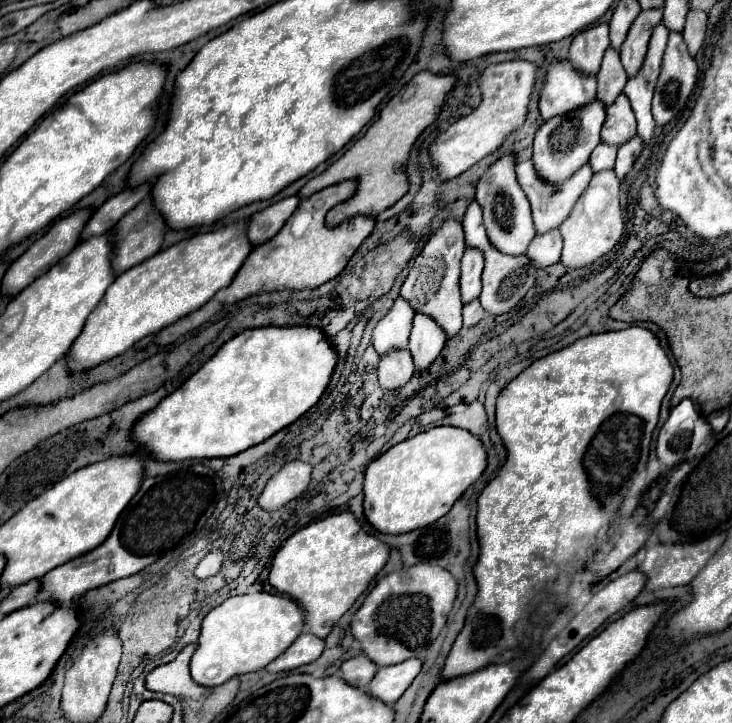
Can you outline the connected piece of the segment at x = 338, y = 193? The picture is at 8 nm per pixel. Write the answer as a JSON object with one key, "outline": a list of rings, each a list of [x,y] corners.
{"outline":[[[344,181],[332,187],[326,187],[318,193],[314,193],[308,199],[302,199],[296,213],[304,211],[312,215],[312,223],[308,225],[308,229],[304,231],[304,235],[294,237],[290,233],[290,225],[292,219],[284,225],[284,229],[268,243],[252,249],[252,253],[246,257],[244,265],[240,267],[240,271],[236,273],[236,277],[232,279],[232,283],[224,289],[220,289],[206,305],[202,305],[200,309],[196,309],[194,313],[178,319],[176,323],[172,323],[170,327],[162,329],[156,337],[154,343],[156,345],[170,345],[176,339],[180,339],[182,335],[188,335],[192,331],[196,331],[198,327],[202,327],[204,323],[208,323],[218,311],[222,311],[222,307],[232,305],[236,301],[242,301],[250,295],[258,295],[258,293],[278,293],[278,291],[304,291],[304,289],[316,289],[324,283],[328,283],[330,279],[334,279],[336,275],[340,275],[340,271],[346,267],[348,259],[354,255],[354,251],[360,247],[360,243],[370,235],[370,231],[374,229],[374,219],[372,217],[352,217],[348,221],[344,221],[342,225],[328,229],[324,225],[324,217],[328,213],[328,209],[332,209],[336,203],[346,201],[348,197],[352,197],[356,183],[354,181]]]}

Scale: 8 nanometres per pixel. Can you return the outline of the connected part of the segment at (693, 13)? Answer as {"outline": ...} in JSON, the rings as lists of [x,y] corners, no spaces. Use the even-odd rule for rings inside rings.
{"outline":[[[698,9],[688,11],[682,37],[684,37],[686,45],[688,45],[690,55],[696,55],[696,51],[700,49],[700,45],[702,45],[702,41],[706,37],[706,13],[704,11],[698,11]]]}

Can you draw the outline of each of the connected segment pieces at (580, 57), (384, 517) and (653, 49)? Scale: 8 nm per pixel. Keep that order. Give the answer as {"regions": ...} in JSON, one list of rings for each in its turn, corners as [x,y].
{"regions":[[[[596,23],[596,25],[588,27],[586,31],[580,31],[574,37],[568,57],[578,71],[596,75],[600,69],[602,55],[608,45],[610,45],[608,23]]],[[[432,427],[382,453],[366,467],[364,475],[364,517],[368,523],[390,535],[426,527],[446,515],[454,501],[486,469],[482,443],[458,427]]],[[[660,23],[652,31],[648,53],[644,57],[644,65],[640,67],[640,73],[636,73],[636,77],[628,77],[628,83],[624,87],[624,95],[630,99],[630,105],[638,121],[638,135],[644,139],[644,143],[650,141],[656,125],[650,113],[650,101],[660,73],[660,61],[666,49],[666,41],[668,41],[668,29],[664,23]]]]}

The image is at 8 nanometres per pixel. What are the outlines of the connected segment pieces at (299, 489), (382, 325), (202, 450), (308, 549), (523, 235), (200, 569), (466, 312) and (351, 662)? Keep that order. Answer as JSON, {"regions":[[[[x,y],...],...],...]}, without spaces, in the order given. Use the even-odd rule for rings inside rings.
{"regions":[[[[294,459],[282,465],[282,469],[266,481],[258,497],[258,505],[266,511],[276,511],[288,501],[298,499],[310,483],[310,471],[312,471],[312,465],[300,459]]],[[[398,297],[392,305],[392,309],[376,323],[372,345],[374,349],[384,355],[390,349],[404,349],[408,345],[408,335],[412,327],[414,309],[404,301],[404,297]]],[[[260,327],[246,329],[226,341],[214,357],[210,357],[180,389],[164,397],[152,411],[136,423],[136,445],[156,461],[216,459],[232,457],[272,437],[276,431],[302,417],[324,393],[332,369],[336,365],[336,349],[316,327]]],[[[350,511],[328,515],[298,529],[278,549],[270,569],[270,585],[292,597],[304,613],[308,631],[320,639],[332,631],[334,623],[368,589],[376,573],[386,565],[390,547],[368,535]]],[[[504,153],[492,163],[482,179],[476,185],[476,201],[480,203],[484,211],[484,227],[488,231],[488,239],[496,249],[500,249],[506,255],[522,255],[528,249],[528,243],[536,235],[536,229],[532,225],[532,215],[528,209],[528,199],[524,197],[524,191],[520,185],[516,185],[516,155]]],[[[214,549],[214,551],[210,551],[200,563],[198,563],[198,567],[196,567],[196,571],[194,571],[194,575],[198,577],[198,579],[206,579],[206,577],[212,577],[212,575],[216,575],[218,571],[220,571],[220,567],[222,567],[222,561],[224,561],[224,555],[222,555],[222,551],[220,549]]],[[[480,299],[470,301],[470,303],[464,305],[464,309],[462,309],[462,317],[464,317],[464,325],[466,325],[466,327],[476,325],[484,315],[486,315],[486,313],[484,313],[484,309],[482,309],[482,305],[480,305]]],[[[354,657],[342,663],[340,667],[340,677],[348,681],[348,685],[356,687],[356,689],[364,689],[372,677],[376,673],[376,665],[372,661],[368,661],[366,657]]]]}

